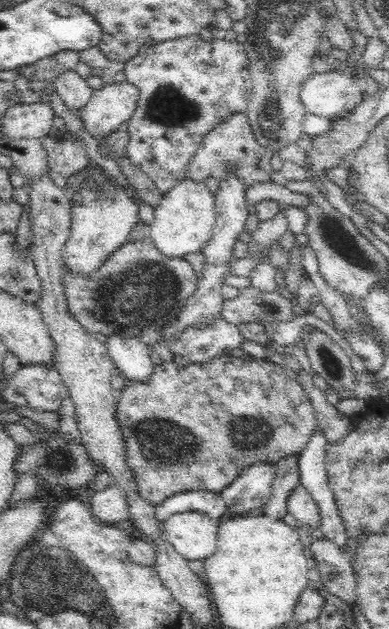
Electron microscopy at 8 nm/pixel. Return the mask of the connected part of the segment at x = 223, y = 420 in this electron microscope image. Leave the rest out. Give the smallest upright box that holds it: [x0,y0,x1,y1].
[115,354,317,506]

